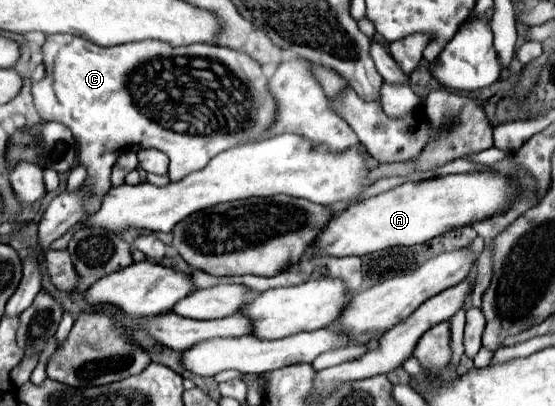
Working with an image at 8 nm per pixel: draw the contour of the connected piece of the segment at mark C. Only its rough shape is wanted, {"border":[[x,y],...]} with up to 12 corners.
{"border":[[47,34],[33,84],[97,212],[125,148],[177,182],[261,136],[261,66],[215,44]]}

